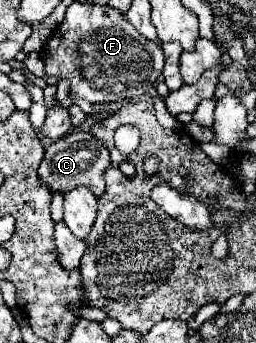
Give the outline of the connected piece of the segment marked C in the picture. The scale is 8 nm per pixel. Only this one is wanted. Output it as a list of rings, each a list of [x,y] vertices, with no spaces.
[[[74,131],[74,133],[66,135],[64,139],[58,139],[56,143],[52,143],[46,149],[38,173],[52,191],[64,193],[78,185],[88,185],[100,197],[106,191],[102,173],[108,167],[110,167],[110,153],[106,151],[104,143],[98,143],[98,139],[94,139],[94,135],[90,135],[88,131]]]

